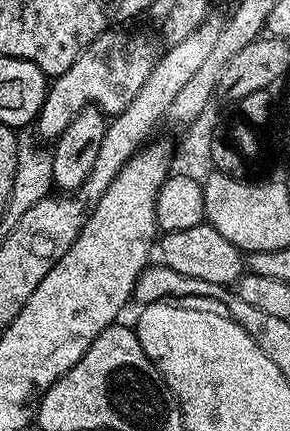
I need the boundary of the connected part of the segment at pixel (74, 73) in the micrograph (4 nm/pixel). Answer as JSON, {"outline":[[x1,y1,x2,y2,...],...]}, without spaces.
{"outline":[[110,29,103,32,67,69,67,73,56,76,50,82,49,92,41,106,41,113,35,120,35,128,48,141,56,141,71,125,77,114,85,107,100,107,106,116,114,117,127,109,132,99,139,93,140,87,159,58,159,48,153,44,149,35,141,31,117,31]]}

